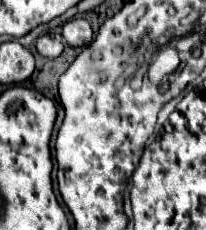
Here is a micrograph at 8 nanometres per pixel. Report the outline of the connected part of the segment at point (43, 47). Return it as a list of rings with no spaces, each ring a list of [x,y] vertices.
[[[45,34],[41,38],[37,38],[37,52],[45,58],[57,58],[61,56],[65,44],[61,40],[61,36],[51,36],[51,34]]]

